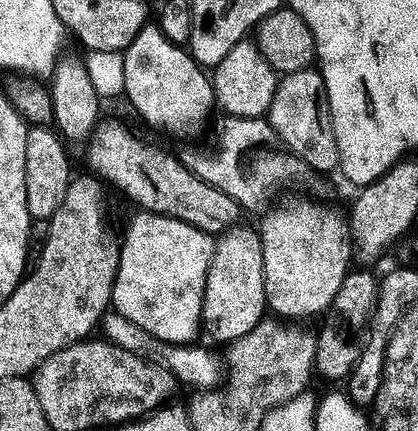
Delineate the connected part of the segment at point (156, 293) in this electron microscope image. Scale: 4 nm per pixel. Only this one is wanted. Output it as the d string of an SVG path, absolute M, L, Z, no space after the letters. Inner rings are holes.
M135 213L126 238L121 243L122 258L116 276L113 309L144 332L173 346L189 346L199 341L202 330L202 305L206 295L206 277L214 259L215 243L211 235L200 232L174 218L161 218L158 214Z

